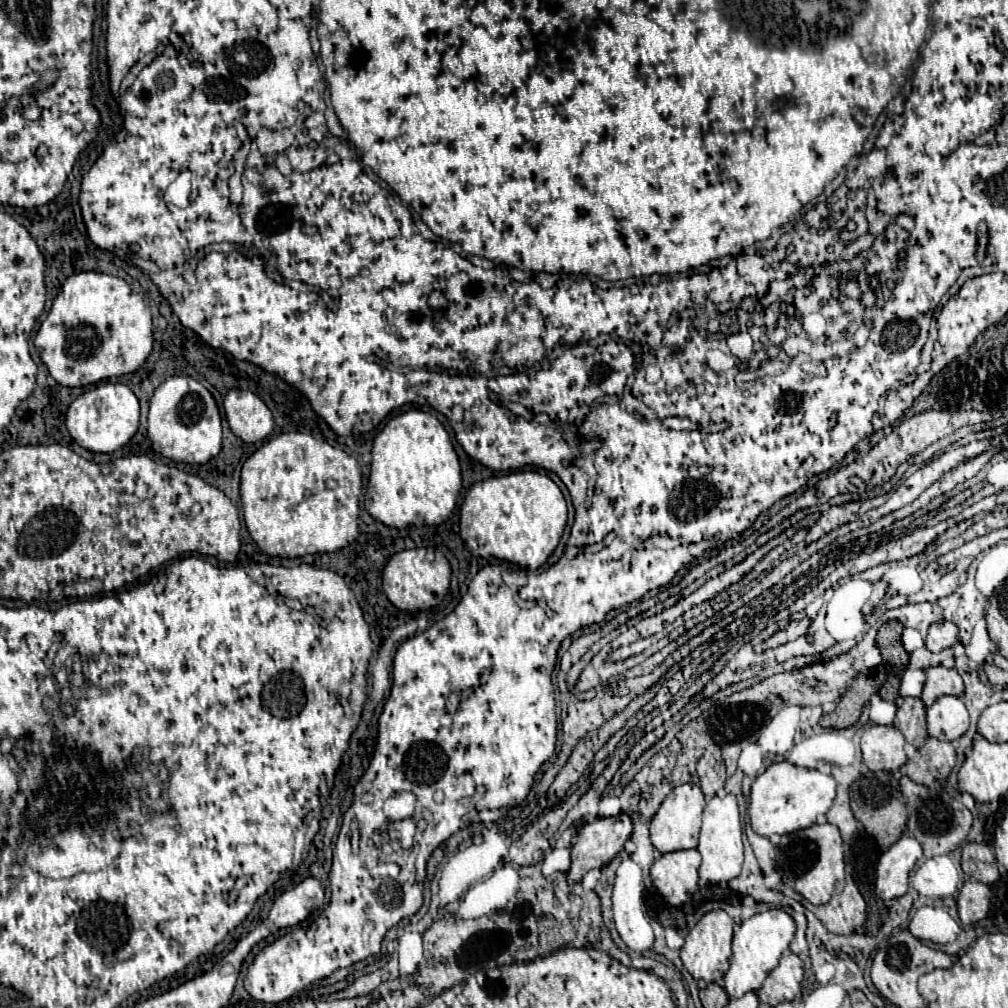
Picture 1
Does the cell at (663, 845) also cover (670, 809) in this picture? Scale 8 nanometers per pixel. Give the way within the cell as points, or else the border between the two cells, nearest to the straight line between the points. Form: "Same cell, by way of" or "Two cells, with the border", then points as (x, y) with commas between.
Same cell, by way of (665, 833)

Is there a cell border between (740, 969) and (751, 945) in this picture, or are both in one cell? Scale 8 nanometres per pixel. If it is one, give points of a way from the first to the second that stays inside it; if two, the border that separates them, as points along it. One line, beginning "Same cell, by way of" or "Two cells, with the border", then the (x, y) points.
Same cell, by way of (746, 961)

